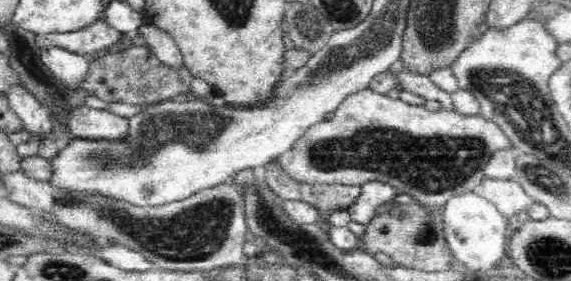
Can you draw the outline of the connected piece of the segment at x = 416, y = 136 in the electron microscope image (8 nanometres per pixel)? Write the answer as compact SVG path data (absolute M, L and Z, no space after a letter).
M369 87L346 96L333 111L333 118L323 120L308 128L293 148L276 157L285 173L295 181L312 186L341 184L359 186L380 180L395 188L395 193L416 198L420 204L443 205L462 193L477 192L484 179L483 168L497 149L511 149L512 143L506 134L493 122L476 116L463 116L456 110L431 112L423 105L410 105L393 99Z

